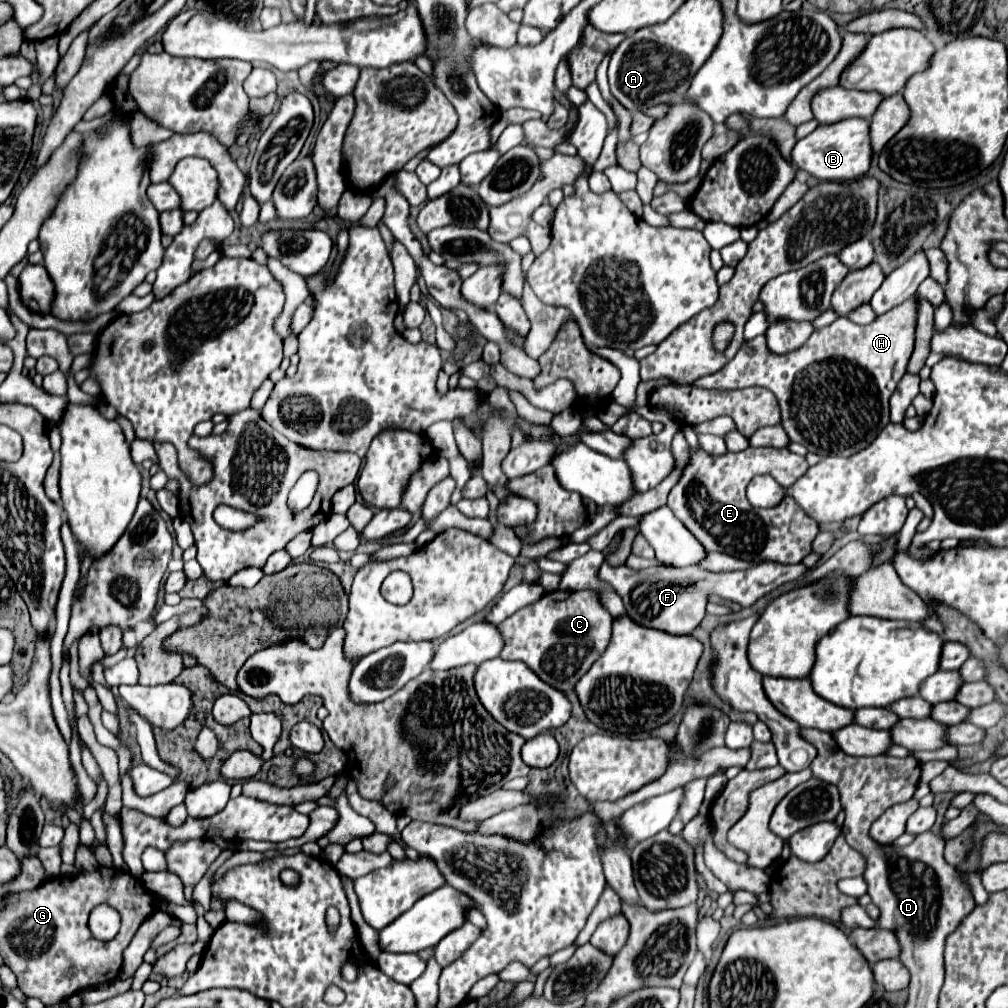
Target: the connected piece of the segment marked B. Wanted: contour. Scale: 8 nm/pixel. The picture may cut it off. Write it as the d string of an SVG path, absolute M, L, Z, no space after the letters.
M846 118L838 124L818 126L806 138L798 140L792 150L792 162L812 174L818 180L828 182L848 182L858 180L868 174L872 162L872 146L868 136L868 120L864 118Z

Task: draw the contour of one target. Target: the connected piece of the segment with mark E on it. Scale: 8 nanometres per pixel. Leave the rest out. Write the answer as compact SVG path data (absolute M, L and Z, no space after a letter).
M746 448L738 454L726 452L724 456L692 450L686 472L668 496L668 508L708 552L724 552L750 562L772 560L798 564L810 554L810 544L818 534L818 524L802 514L802 508L798 508L790 496L784 496L780 504L768 510L752 506L746 498L746 486L754 476L770 474L786 490L806 472L806 468L808 464L804 456L792 454L786 448Z

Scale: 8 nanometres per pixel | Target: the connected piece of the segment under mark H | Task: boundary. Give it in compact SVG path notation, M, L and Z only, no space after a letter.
M916 296L890 312L878 316L874 322L860 326L848 318L838 318L826 328L814 330L812 336L796 350L786 354L770 352L766 336L746 340L738 354L718 372L706 374L692 382L698 388L734 390L738 384L760 384L774 392L782 412L782 428L792 442L800 442L808 452L820 456L852 456L874 442L878 432L890 422L888 400L896 390L898 382L906 374L910 354L914 350L914 320L916 320Z

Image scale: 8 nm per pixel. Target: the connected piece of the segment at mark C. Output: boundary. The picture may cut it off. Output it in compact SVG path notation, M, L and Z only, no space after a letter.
M554 590L538 602L520 608L502 624L498 624L506 640L500 656L504 660L520 660L528 664L546 684L570 694L586 670L604 654L612 638L612 616L598 604L594 592Z

